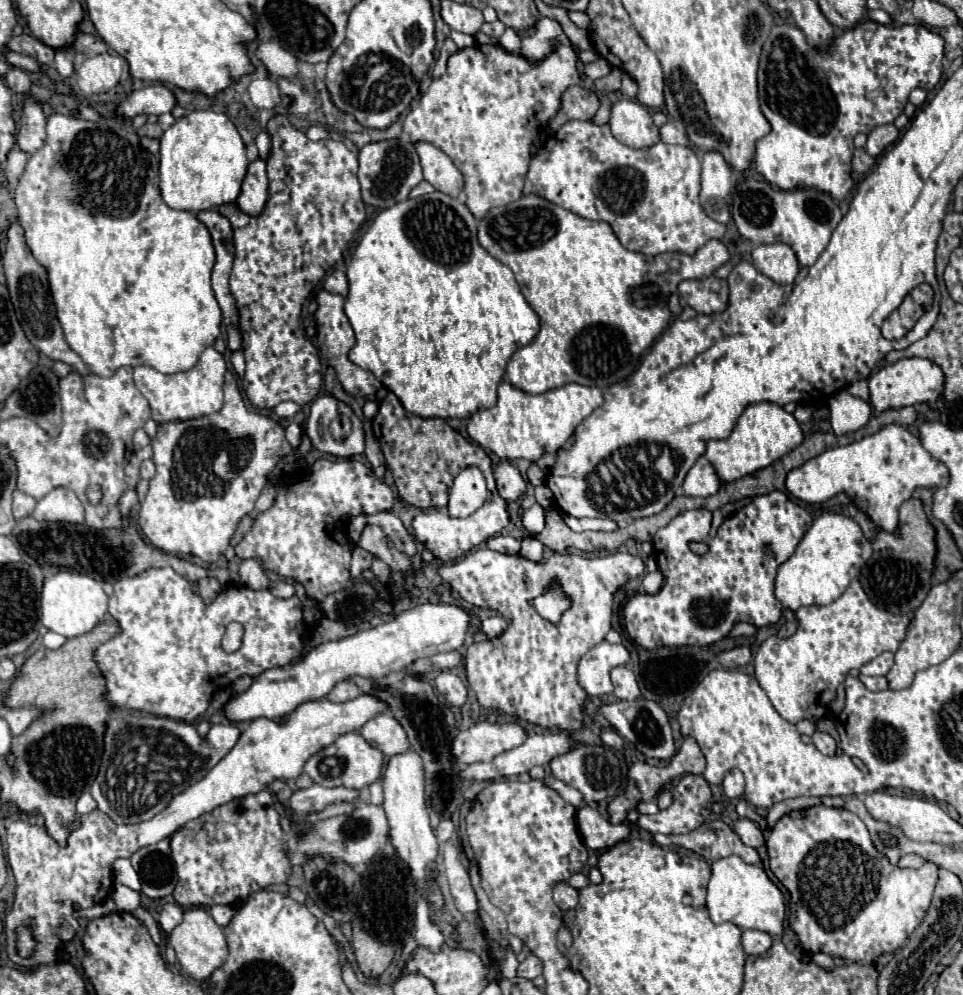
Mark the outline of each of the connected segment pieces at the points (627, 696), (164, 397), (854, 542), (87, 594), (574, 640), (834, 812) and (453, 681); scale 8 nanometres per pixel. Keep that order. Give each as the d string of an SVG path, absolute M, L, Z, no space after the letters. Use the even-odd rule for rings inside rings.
M614 667L610 671L610 679L614 685L614 697L622 701L634 701L640 697L640 689L634 673L628 667Z
M206 347L198 363L184 373L164 375L146 365L134 367L134 385L148 399L152 407L152 419L156 423L186 421L186 419L196 419L220 411L220 407L223 407L224 373L226 373L224 357L214 347Z
M824 513L806 531L794 555L780 565L776 575L776 599L790 611L810 605L828 605L844 593L850 579L860 573L860 567L870 559L870 555L870 541L850 517Z
M56 573L54 577L48 577L44 581L42 589L42 607L40 607L40 621L44 627L48 627L54 633L60 633L64 637L80 637L92 631L108 613L108 595L100 587L98 581L94 581L88 575L80 573Z
M478 549L452 563L440 565L438 575L442 581L450 583L464 601L496 611L510 623L500 637L472 643L466 651L464 665L468 685L476 693L478 703L542 727L558 727L564 731L580 729L586 693L578 685L576 665L580 657L610 631L612 595L634 573L644 573L642 559L620 551L592 559L554 553L550 559L534 563L520 555ZM550 581L560 581L572 597L572 607L562 615L558 625L542 619L530 605Z
M824 805L784 815L772 827L766 845L772 873L790 891L790 927L798 943L802 943L806 951L824 951L832 957L858 963L872 963L880 953L896 951L906 943L930 907L940 869L932 861L926 861L920 869L892 865L888 857L874 847L866 825L854 813Z
M440 671L438 677L434 679L436 683L436 689L446 697L446 701L454 707L462 707L466 703L466 697L468 697L468 689L464 685L464 681L450 673L450 671Z

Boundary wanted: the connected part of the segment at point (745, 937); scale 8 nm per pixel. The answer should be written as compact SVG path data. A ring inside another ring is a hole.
M744 929L742 931L742 945L748 955L762 955L772 947L772 937L758 929Z

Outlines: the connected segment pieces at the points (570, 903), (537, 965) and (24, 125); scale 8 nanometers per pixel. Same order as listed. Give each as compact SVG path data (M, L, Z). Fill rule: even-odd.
M558 883L554 887L554 901L562 911L574 909L578 905L578 891L568 883Z
M528 953L528 957L518 967L518 975L526 977L526 979L534 979L534 977L542 975L542 963L540 963L540 959L536 959L536 955Z
M26 93L22 103L20 131L18 131L18 147L26 153L34 153L44 145L46 139L46 117L42 113L42 103Z

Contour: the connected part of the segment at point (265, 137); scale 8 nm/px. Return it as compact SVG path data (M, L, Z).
M262 131L258 137L256 137L256 147L260 151L260 159L268 159L270 155L270 135L266 131Z

